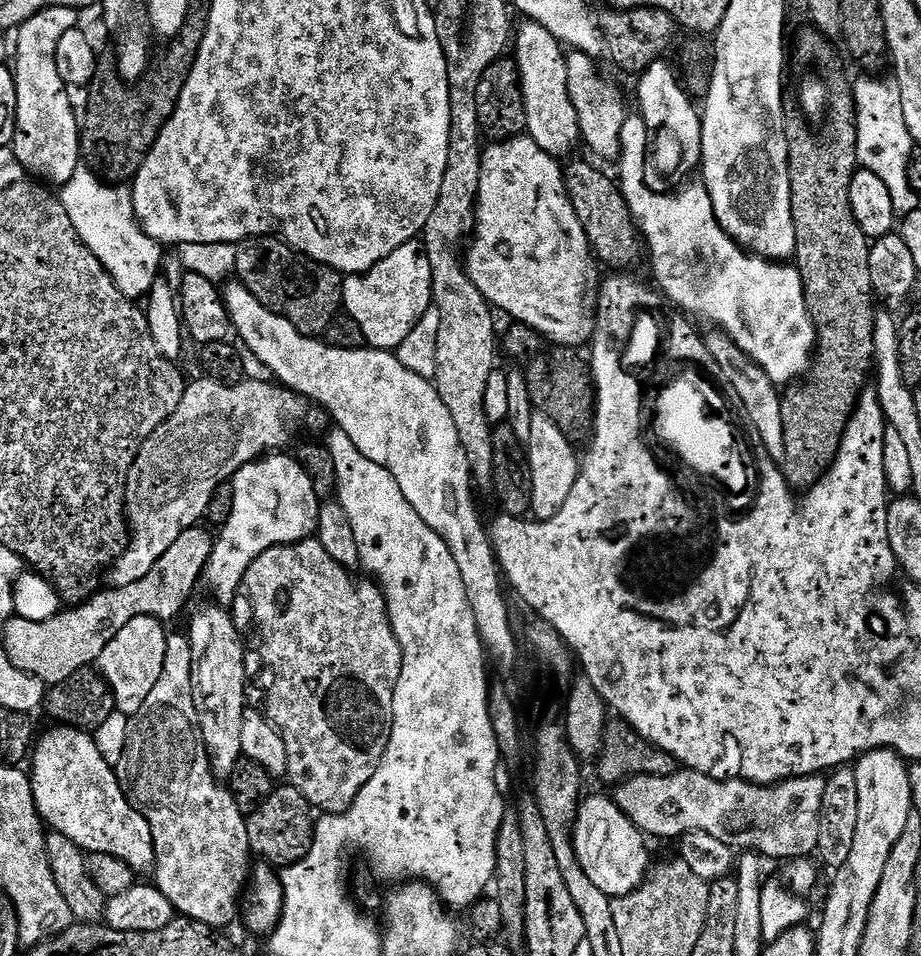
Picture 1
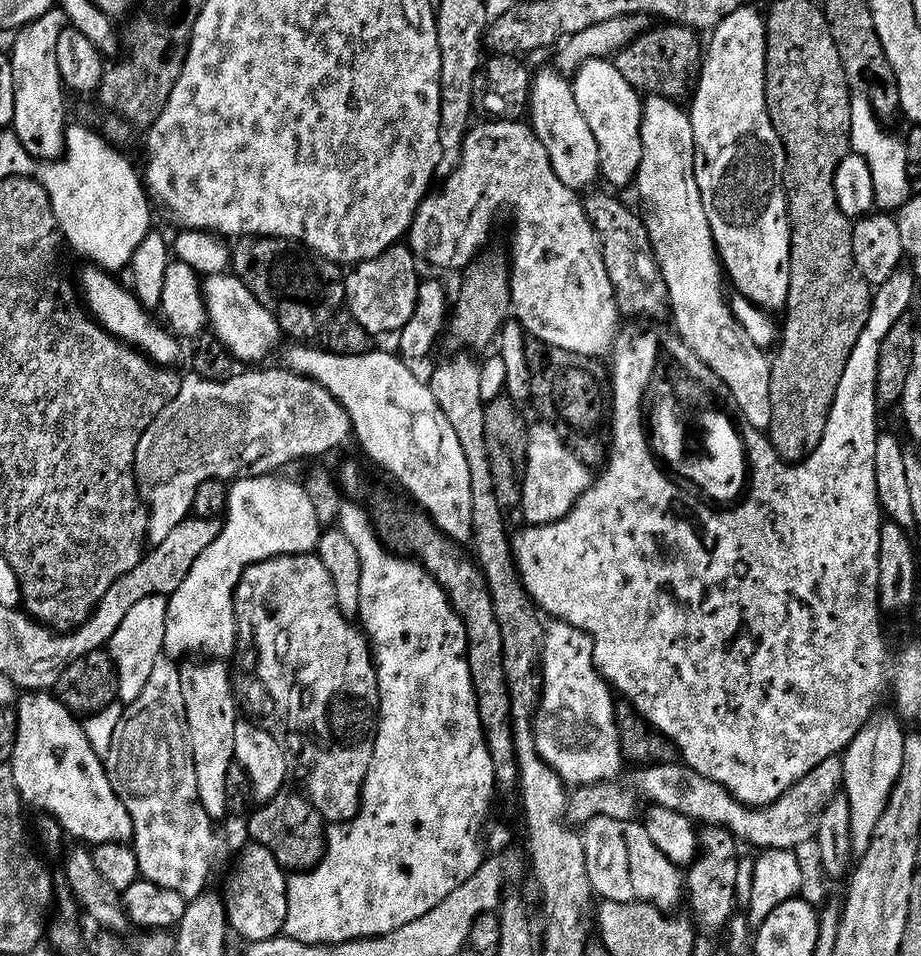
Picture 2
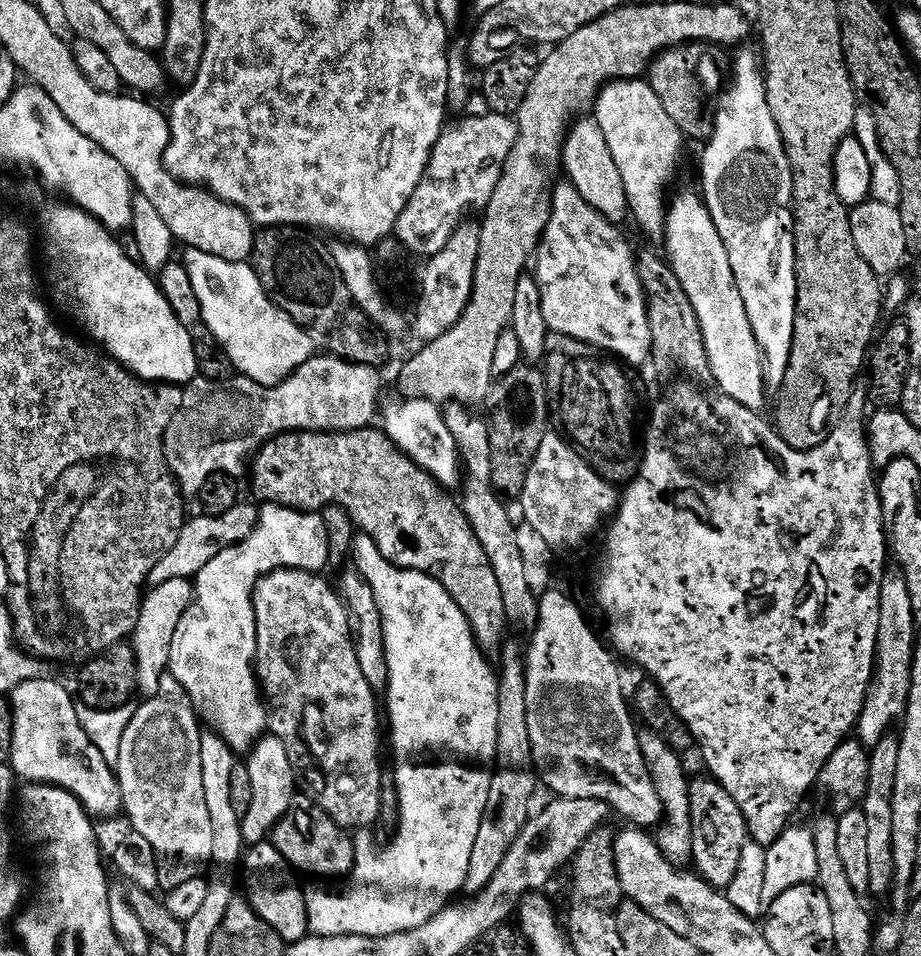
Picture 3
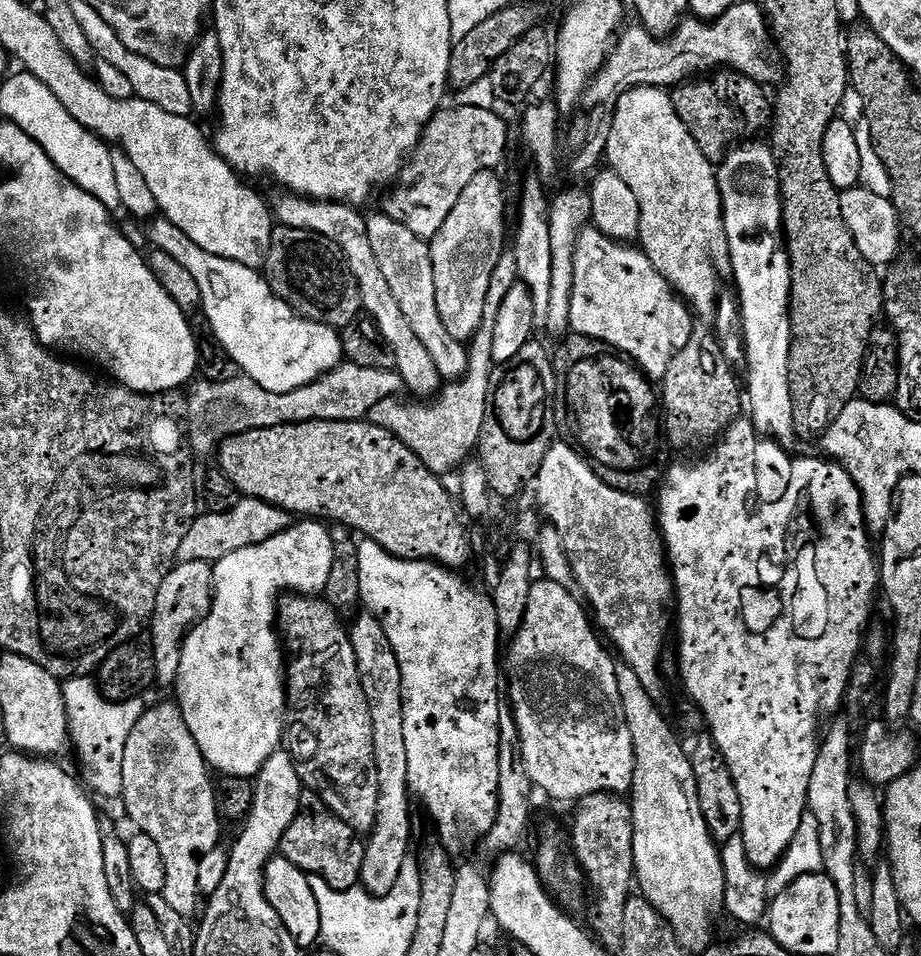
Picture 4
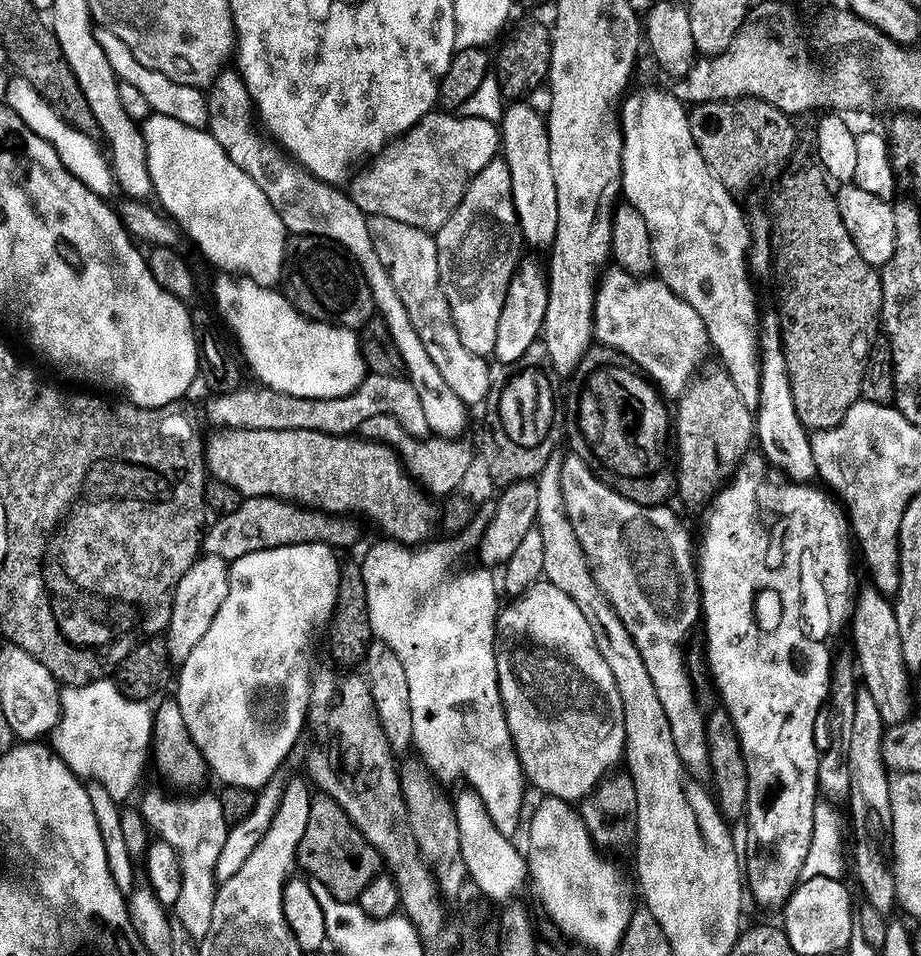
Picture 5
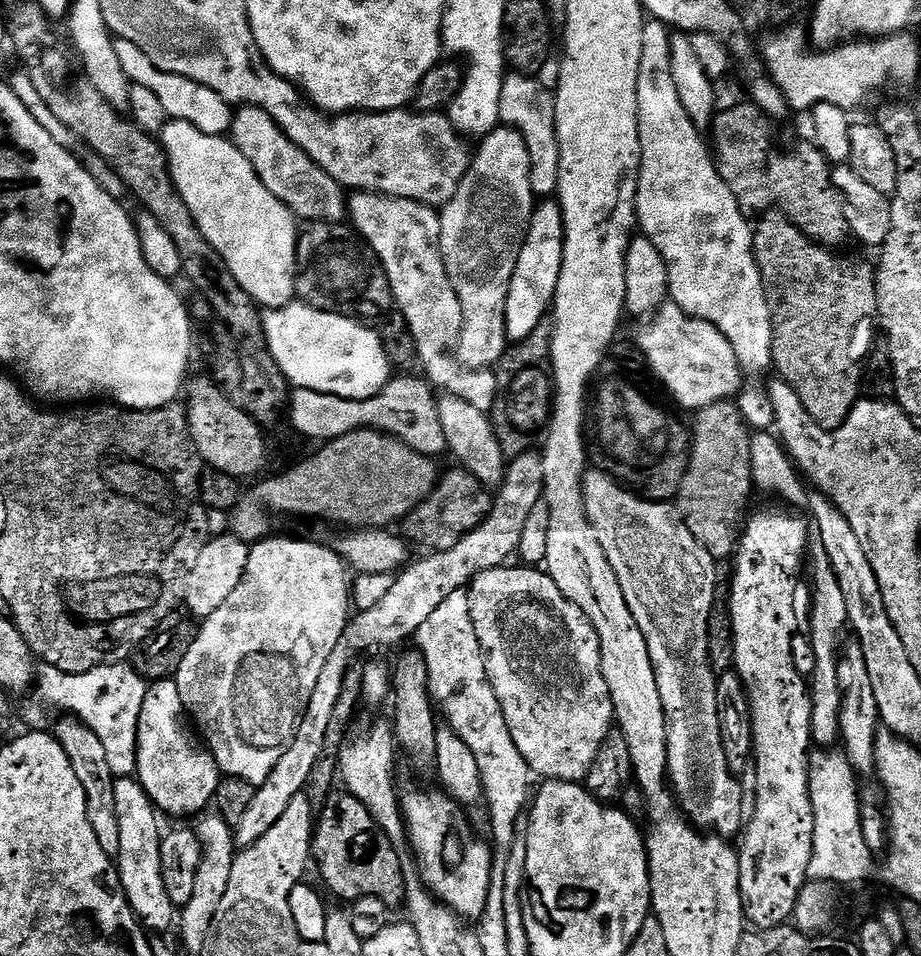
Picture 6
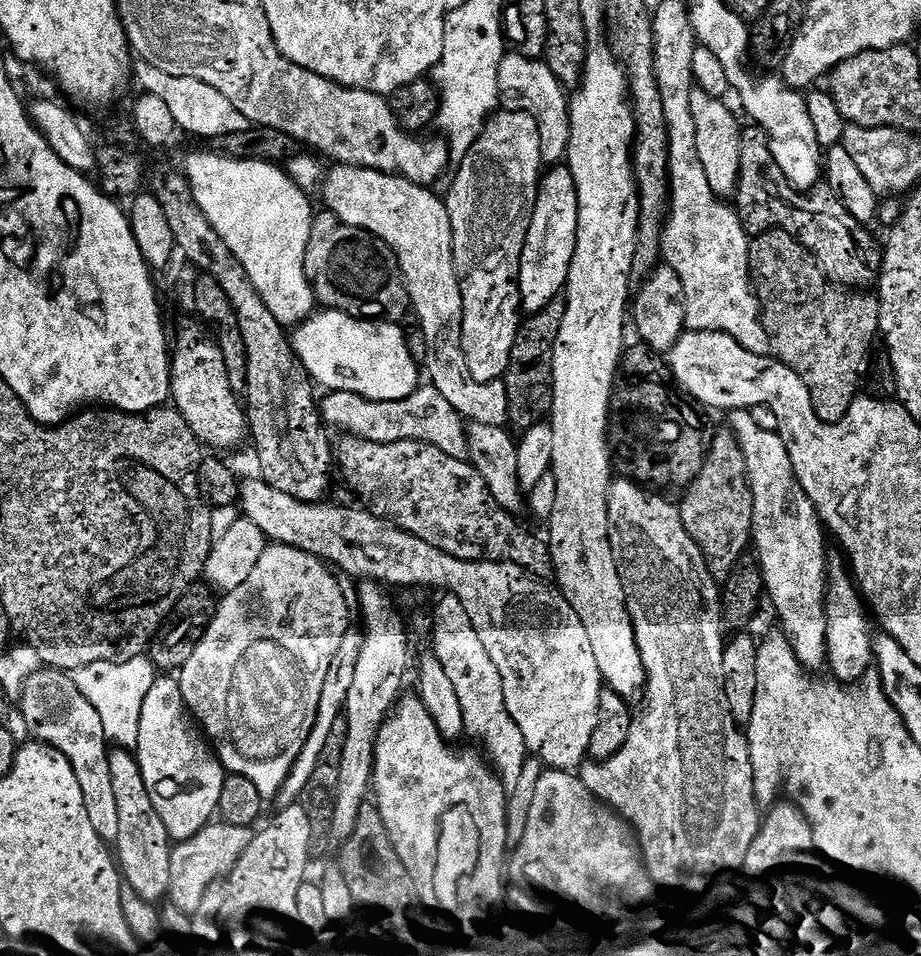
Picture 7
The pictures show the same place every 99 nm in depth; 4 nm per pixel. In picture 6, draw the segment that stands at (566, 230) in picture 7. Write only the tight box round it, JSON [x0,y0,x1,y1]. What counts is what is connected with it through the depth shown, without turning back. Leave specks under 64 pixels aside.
[506,198,564,342]

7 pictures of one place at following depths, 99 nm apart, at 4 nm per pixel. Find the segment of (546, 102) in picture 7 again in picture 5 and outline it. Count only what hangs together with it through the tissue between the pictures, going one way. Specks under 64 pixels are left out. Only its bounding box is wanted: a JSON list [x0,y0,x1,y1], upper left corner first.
[502,103,558,249]

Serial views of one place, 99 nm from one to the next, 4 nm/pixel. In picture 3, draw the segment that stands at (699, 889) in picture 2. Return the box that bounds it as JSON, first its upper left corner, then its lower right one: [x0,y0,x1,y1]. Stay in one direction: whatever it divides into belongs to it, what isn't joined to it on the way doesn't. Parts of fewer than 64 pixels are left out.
[689,775,749,890]

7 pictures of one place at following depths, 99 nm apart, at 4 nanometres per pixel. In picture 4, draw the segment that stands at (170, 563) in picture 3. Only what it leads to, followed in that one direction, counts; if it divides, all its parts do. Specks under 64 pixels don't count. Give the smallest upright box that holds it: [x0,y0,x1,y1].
[179,498,294,562]

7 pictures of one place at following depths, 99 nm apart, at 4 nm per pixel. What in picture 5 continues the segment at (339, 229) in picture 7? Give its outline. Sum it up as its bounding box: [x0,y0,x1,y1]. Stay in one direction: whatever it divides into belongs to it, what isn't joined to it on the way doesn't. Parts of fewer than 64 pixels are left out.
[282,235,377,330]

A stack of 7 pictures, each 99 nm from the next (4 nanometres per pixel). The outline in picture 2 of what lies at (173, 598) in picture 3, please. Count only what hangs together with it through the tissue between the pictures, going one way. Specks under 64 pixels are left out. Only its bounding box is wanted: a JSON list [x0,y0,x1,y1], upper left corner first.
[110,596,168,705]

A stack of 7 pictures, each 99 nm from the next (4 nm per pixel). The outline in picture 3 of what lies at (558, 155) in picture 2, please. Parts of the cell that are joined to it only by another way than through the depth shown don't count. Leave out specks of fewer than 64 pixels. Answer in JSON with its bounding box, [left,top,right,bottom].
[562,119,629,225]

